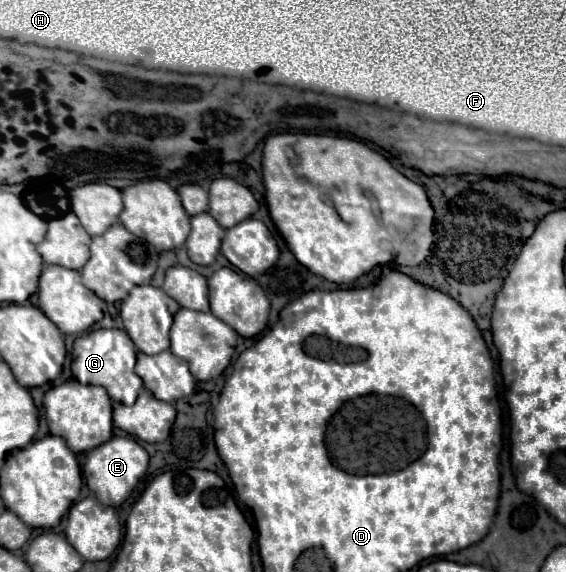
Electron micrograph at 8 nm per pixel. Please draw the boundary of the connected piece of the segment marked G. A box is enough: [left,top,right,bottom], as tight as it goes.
[72,330,142,406]

